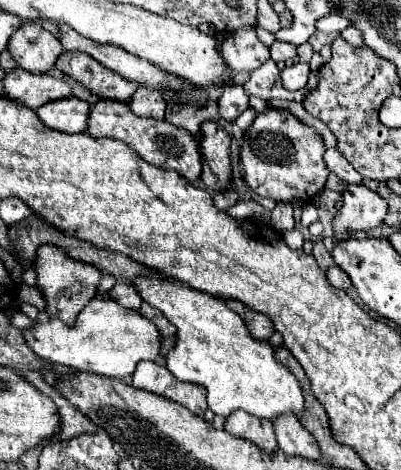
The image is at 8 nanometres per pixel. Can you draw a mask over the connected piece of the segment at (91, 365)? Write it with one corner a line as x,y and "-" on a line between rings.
94,297
80,311
80,315
76,317
76,323
72,327
60,319
48,319
44,323
36,321
30,329
24,331
24,339
26,339
26,345
34,353
52,353
52,363
56,363
56,365
66,365
66,367
74,367
76,371
90,371
90,373
114,377
114,379
132,375
136,365
144,359
156,361
160,357
160,335
158,335
158,329
148,319
144,319
138,311
118,305
112,299
98,299
98,297

